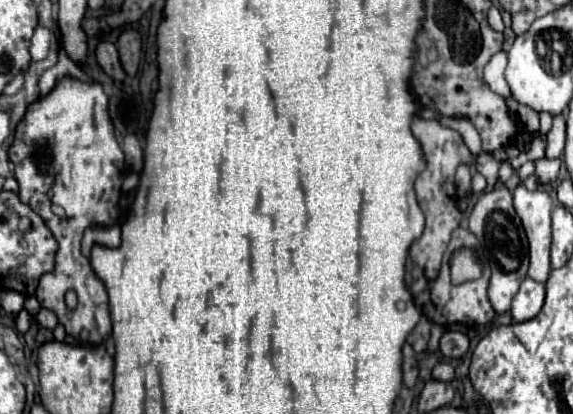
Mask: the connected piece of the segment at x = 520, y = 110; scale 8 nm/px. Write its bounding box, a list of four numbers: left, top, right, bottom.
[507,97,539,133]

